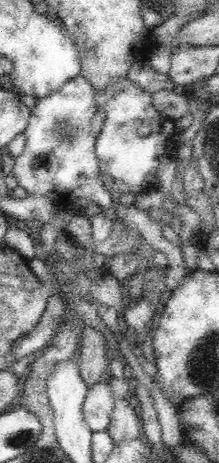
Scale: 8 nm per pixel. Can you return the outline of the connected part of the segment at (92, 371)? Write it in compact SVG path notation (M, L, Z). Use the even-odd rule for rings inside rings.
M85 324L80 334L80 349L77 354L80 375L88 388L103 380L103 373L108 368L109 356L105 352L106 344L107 340L101 330L95 330Z

